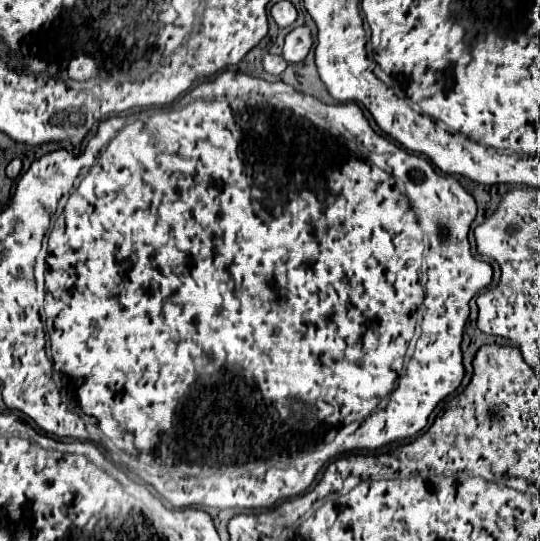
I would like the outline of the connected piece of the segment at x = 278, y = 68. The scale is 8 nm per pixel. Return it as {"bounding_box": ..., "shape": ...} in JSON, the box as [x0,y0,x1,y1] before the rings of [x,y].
{"bounding_box":[263,55,287,75],"shape":[[[265,55],[263,57],[263,67],[271,75],[281,75],[285,71],[285,67],[287,67],[287,61],[283,57],[279,57],[279,55]]]}

